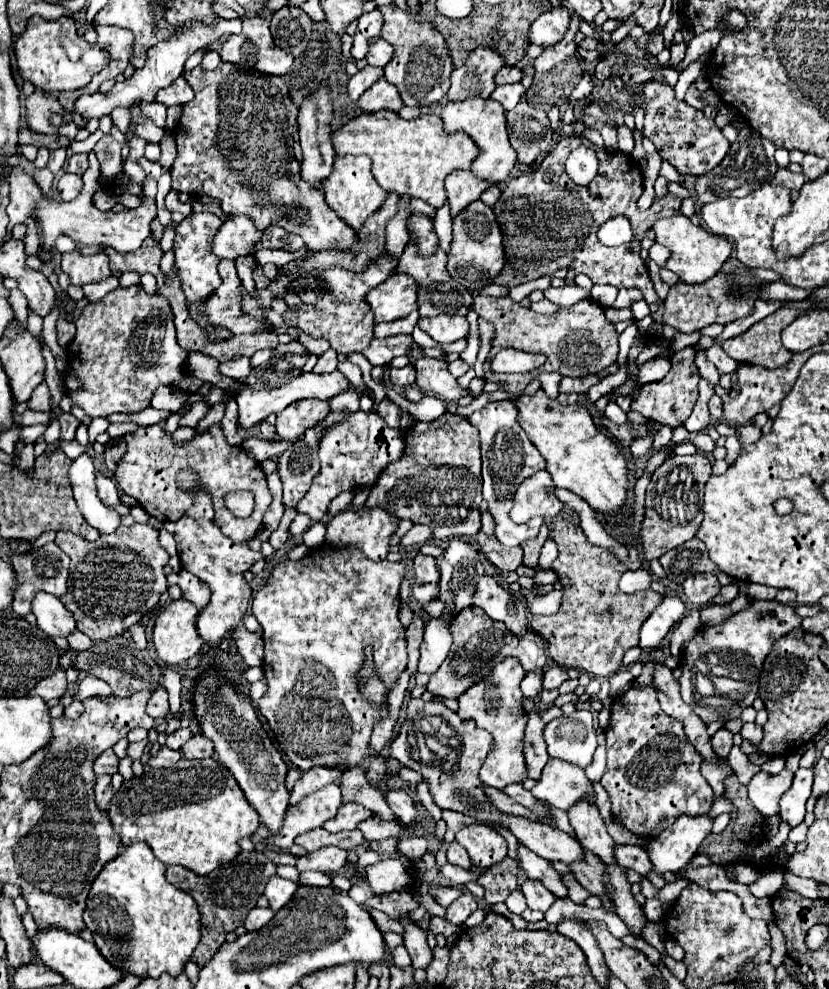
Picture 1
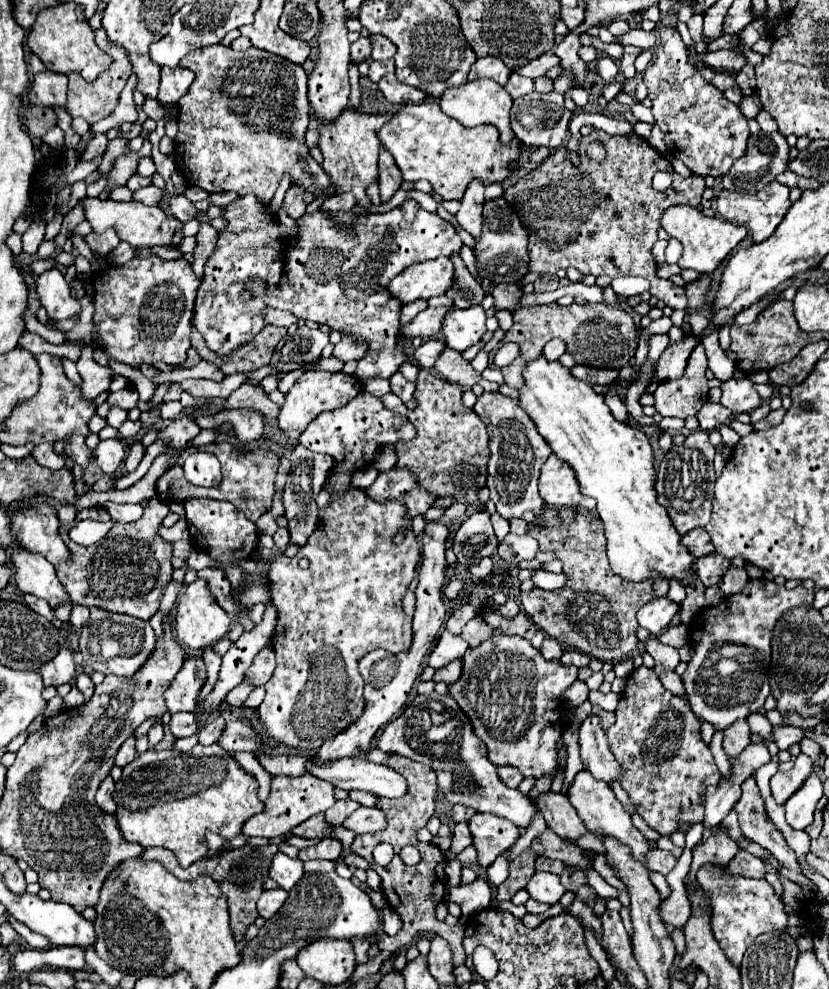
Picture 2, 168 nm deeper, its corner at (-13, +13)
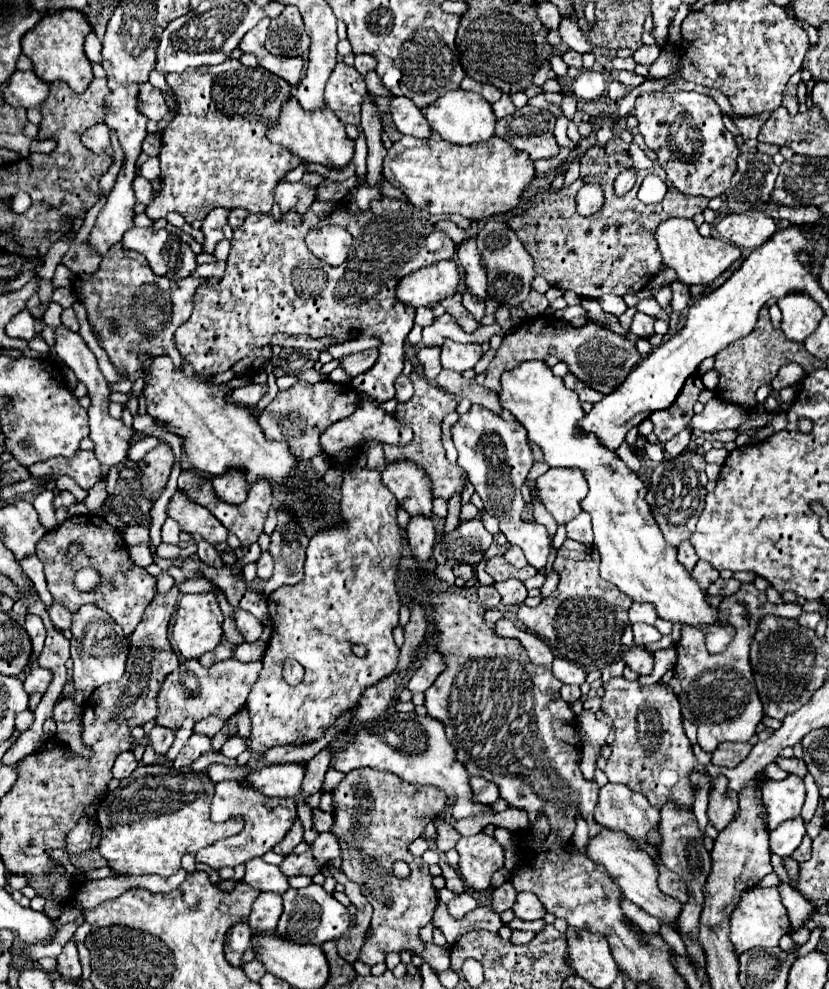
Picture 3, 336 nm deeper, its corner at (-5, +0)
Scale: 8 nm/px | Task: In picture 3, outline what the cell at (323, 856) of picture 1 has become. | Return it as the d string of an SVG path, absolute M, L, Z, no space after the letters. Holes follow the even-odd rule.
M302 852L302 854L288 854L284 856L282 864L280 864L280 870L286 874L286 876L298 876L298 874L304 874L304 876L312 876L316 872L320 872L314 864L314 856L312 852Z

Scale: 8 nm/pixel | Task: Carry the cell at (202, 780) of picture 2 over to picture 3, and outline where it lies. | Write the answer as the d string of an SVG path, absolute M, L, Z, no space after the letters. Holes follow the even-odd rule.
M138 766L132 776L124 778L116 790L106 794L98 808L98 822L102 826L102 842L98 850L114 876L158 874L168 878L180 870L180 860L186 852L194 854L216 840L240 832L240 818L222 824L210 820L212 796L214 782L206 772Z

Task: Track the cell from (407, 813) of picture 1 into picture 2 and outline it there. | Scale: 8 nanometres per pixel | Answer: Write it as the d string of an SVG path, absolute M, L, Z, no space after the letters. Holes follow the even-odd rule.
M308 757L306 769L308 769L308 773L312 773L320 779L326 779L346 791L362 789L362 791L370 791L378 797L390 797L390 799L400 799L408 793L408 781L404 777L400 777L398 771L392 771L386 765L372 763L364 757L338 759L338 761L330 761L322 767L316 767L312 763L312 757Z

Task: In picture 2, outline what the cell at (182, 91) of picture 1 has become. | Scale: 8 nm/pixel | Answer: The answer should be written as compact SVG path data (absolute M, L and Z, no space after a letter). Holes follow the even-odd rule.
M164 67L162 69L162 81L158 89L158 101L160 103L178 103L186 93L188 87L192 85L192 71L184 67Z

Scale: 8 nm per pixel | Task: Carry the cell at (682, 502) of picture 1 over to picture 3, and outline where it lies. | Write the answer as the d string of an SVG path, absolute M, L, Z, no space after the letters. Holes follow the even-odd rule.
M684 452L676 458L666 458L662 460L654 472L652 472L652 482L646 494L646 502L650 504L650 510L666 538L668 544L680 546L680 542L688 540L696 528L698 516L704 506L704 496L706 496L706 472L704 472L704 458L700 454Z

